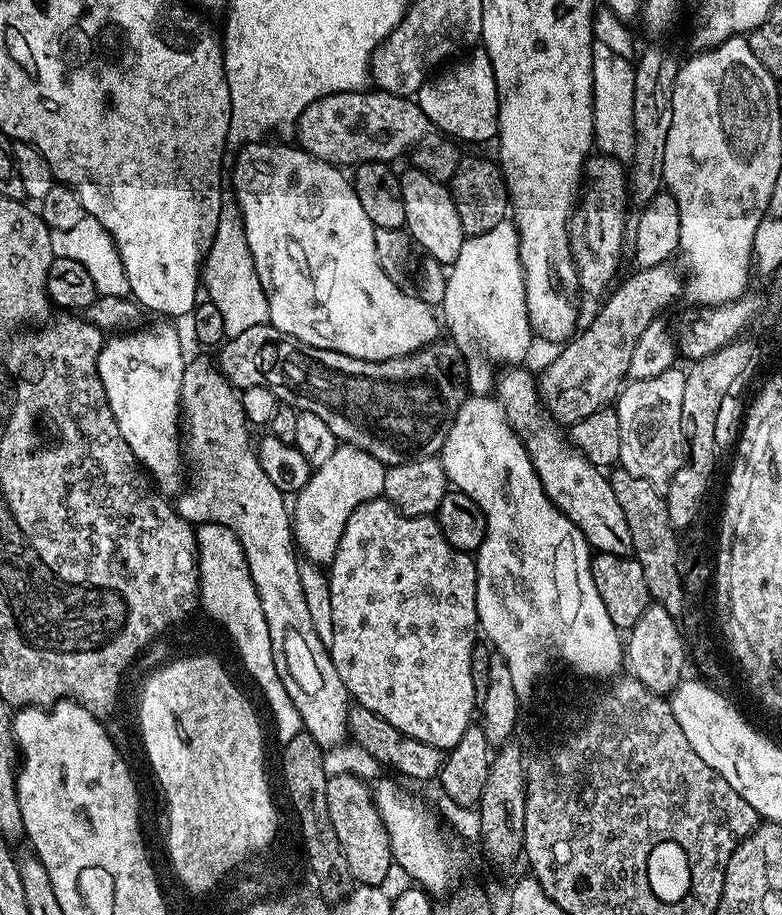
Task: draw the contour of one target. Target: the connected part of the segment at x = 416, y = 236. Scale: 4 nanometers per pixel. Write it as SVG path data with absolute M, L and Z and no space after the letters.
M413 166L406 168L405 172L399 173L402 206L406 206L404 228L412 237L413 245L419 251L420 248L424 251L422 253L425 257L432 257L443 266L451 266L466 239L452 193L443 183L433 180L422 170Z

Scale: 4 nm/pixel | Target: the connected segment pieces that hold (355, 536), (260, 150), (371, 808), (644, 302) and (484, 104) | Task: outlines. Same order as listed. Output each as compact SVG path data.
M373 498L370 502L358 506L354 510L354 514L350 514L350 518L346 522L346 530L342 534L342 542L338 542L338 550L334 554L326 575L329 582L333 618L330 651L334 670L338 670L338 678L342 678L349 697L366 710L378 714L378 718L390 722L390 726L394 726L394 730L402 730L402 734L406 734L410 738L418 738L436 748L445 750L453 748L458 742L458 738L462 738L462 734L466 734L466 730L474 723L474 713L478 708L470 668L471 652L478 643L475 559L469 553L460 552L454 546L450 546L450 542L446 542L438 522L432 516L404 516L388 500Z
M257 142L245 144L236 156L236 165L230 168L230 188L236 191L235 207L244 221L244 237L246 246L250 246L250 254L254 258L254 266L258 278L262 282L262 290L268 299L268 323L274 325L282 334L290 334L298 338L298 342L306 342L310 346L318 346L322 350L334 350L338 354L346 354L350 358L363 360L389 360L399 356L409 356L419 348L429 347L432 340L440 332L441 321L431 307L423 303L415 294L403 292L397 281L392 280L382 270L374 254L374 230L376 227L366 218L366 210L362 210L362 202L358 202L358 194L352 188L352 181L347 175L343 176L341 169L335 164L327 164L311 156L299 146L288 142Z
M340 772L337 776L336 773L329 775L326 782L326 810L330 810L330 823L334 826L334 834L338 834L338 842L342 842L342 854L346 854L346 866L350 866L353 881L357 885L383 885L383 880L394 872L394 861L390 838L386 834L386 828L382 826L382 818L376 809L369 781L364 781L352 772Z
M667 263L640 268L620 286L618 284L603 301L605 304L601 306L600 313L589 322L588 329L584 333L581 331L573 335L572 339L561 347L564 349L545 366L544 373L539 373L540 403L557 424L570 426L574 422L582 422L582 418L594 414L594 410L609 407L620 395L621 388L629 379L630 358L633 357L634 346L638 344L639 338L652 322L661 319L660 311L663 308L668 308L676 299L681 299L684 290L682 272L679 267L676 267L677 269L672 267L671 263Z
M483 50L469 51L464 58L461 64L449 63L445 72L437 71L429 75L418 93L420 109L432 123L433 129L441 128L445 137L455 138L457 141L488 140L491 136L493 139L498 132L500 99L492 63L488 53Z

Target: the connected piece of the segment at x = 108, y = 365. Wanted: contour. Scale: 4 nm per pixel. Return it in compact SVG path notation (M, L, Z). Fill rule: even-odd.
M162 323L166 324L152 324L149 328L141 326L135 330L109 335L98 354L98 378L102 378L102 390L106 390L106 398L110 402L114 422L118 422L118 430L122 430L122 438L126 438L126 446L130 446L137 464L151 477L161 493L176 494L182 488L180 467L185 467L186 464L182 455L180 406L186 355L184 356L183 350L180 349L180 336L172 325L175 323Z

